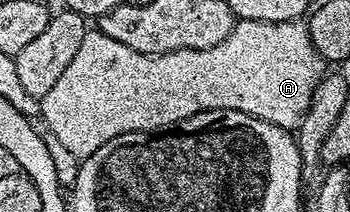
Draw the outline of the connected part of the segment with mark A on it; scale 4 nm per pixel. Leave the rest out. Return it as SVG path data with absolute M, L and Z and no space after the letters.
M237 20L234 23L231 34L227 34L227 38L223 38L223 42L219 42L219 46L211 46L210 48L184 48L183 50L175 50L167 54L159 54L152 56L151 54L139 54L139 50L131 50L127 46L123 46L123 42L115 42L115 38L107 38L107 34L96 30L86 31L83 42L79 46L79 50L75 54L75 58L71 58L71 66L67 66L67 70L63 70L59 82L55 82L55 86L51 86L51 90L47 90L47 94L40 97L40 119L45 119L44 127L48 131L53 132L56 138L71 150L72 154L84 158L90 156L95 150L99 150L99 146L103 146L107 142L111 142L111 138L119 138L119 134L131 134L132 132L160 132L166 128L183 122L187 118L191 118L200 112L207 110L215 110L222 108L223 110L239 110L243 114L251 114L255 118L263 118L263 122L271 122L280 128L290 130L296 129L297 125L305 116L305 112L311 106L311 98L317 89L317 83L321 77L326 75L327 64L322 60L321 55L315 50L315 46L311 42L311 34L309 33L308 23L301 20L288 20L287 22L263 22L262 20Z

